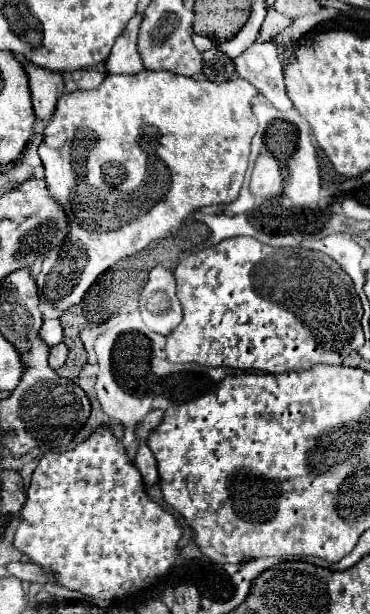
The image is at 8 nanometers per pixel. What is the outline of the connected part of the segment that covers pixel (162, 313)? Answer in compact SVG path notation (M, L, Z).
M156 265L140 293L144 323L160 335L170 335L182 321L182 307L176 299L176 281L170 269Z

